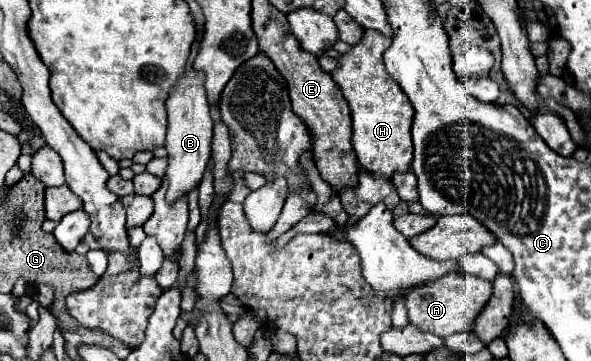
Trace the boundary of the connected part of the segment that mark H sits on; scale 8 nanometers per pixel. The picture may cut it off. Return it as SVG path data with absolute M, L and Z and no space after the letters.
M366 30L362 42L352 46L338 62L340 68L332 72L332 80L338 84L352 114L352 144L358 156L360 168L372 176L392 178L396 172L408 172L412 162L412 138L410 124L414 110L402 88L388 76L384 68L384 48L390 40L376 30Z

